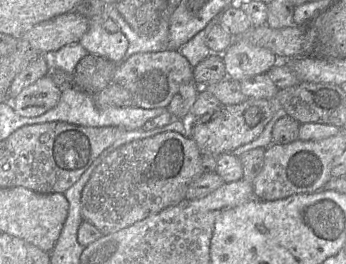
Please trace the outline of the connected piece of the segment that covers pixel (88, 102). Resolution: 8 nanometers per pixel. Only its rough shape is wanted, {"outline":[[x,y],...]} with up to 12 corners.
{"outline":[[74,86],[33,124],[138,130],[166,108],[101,107]]}

